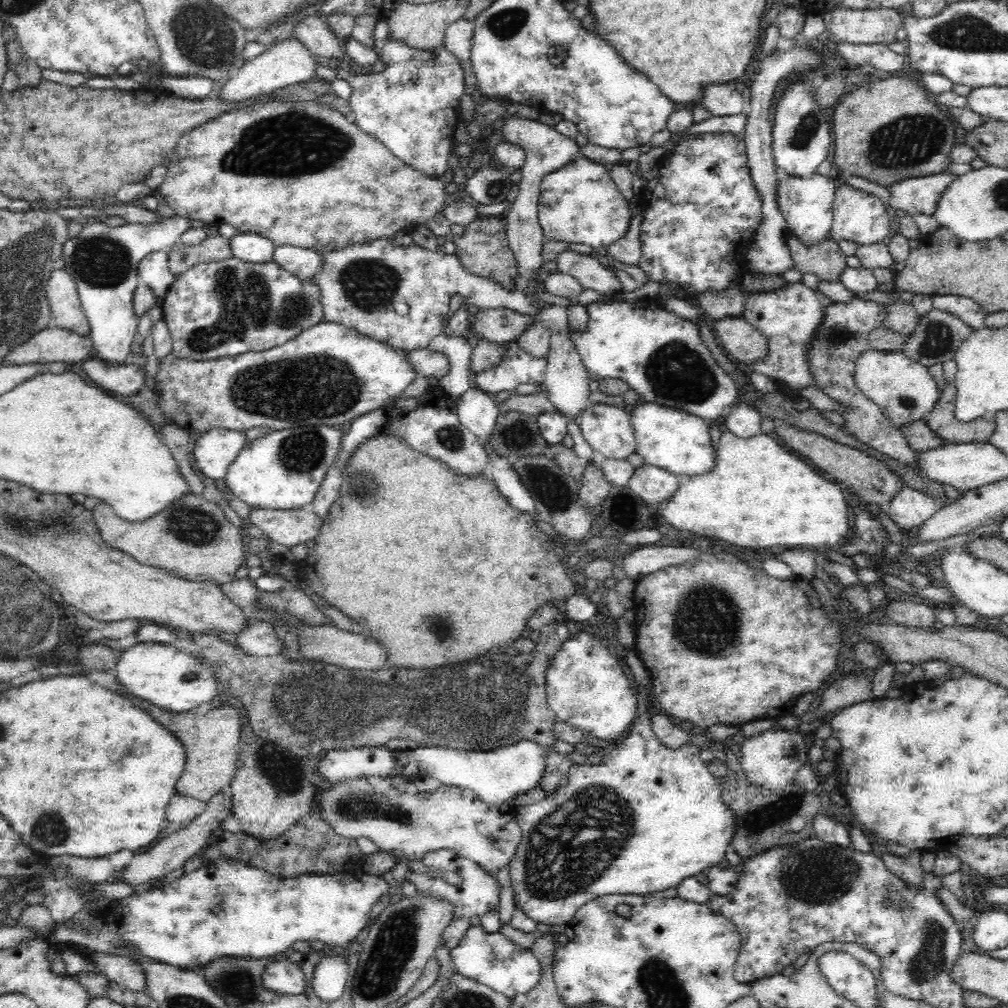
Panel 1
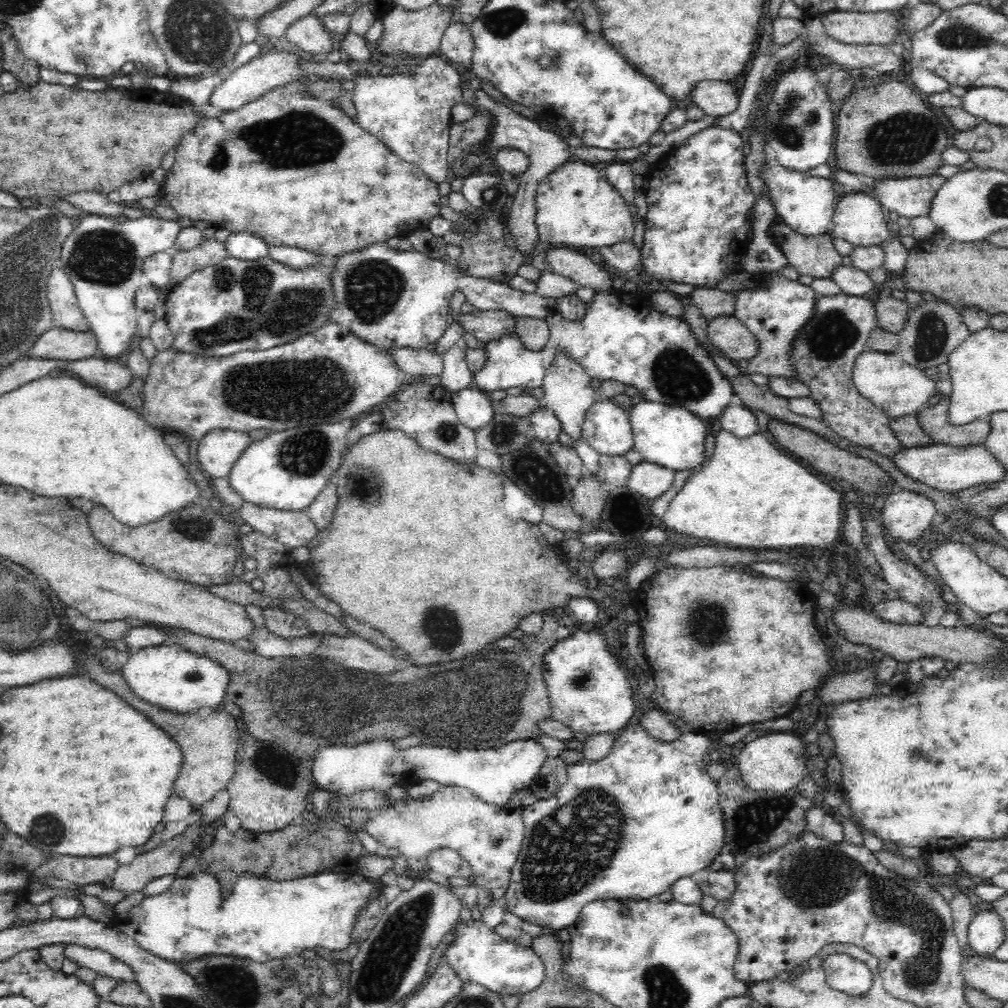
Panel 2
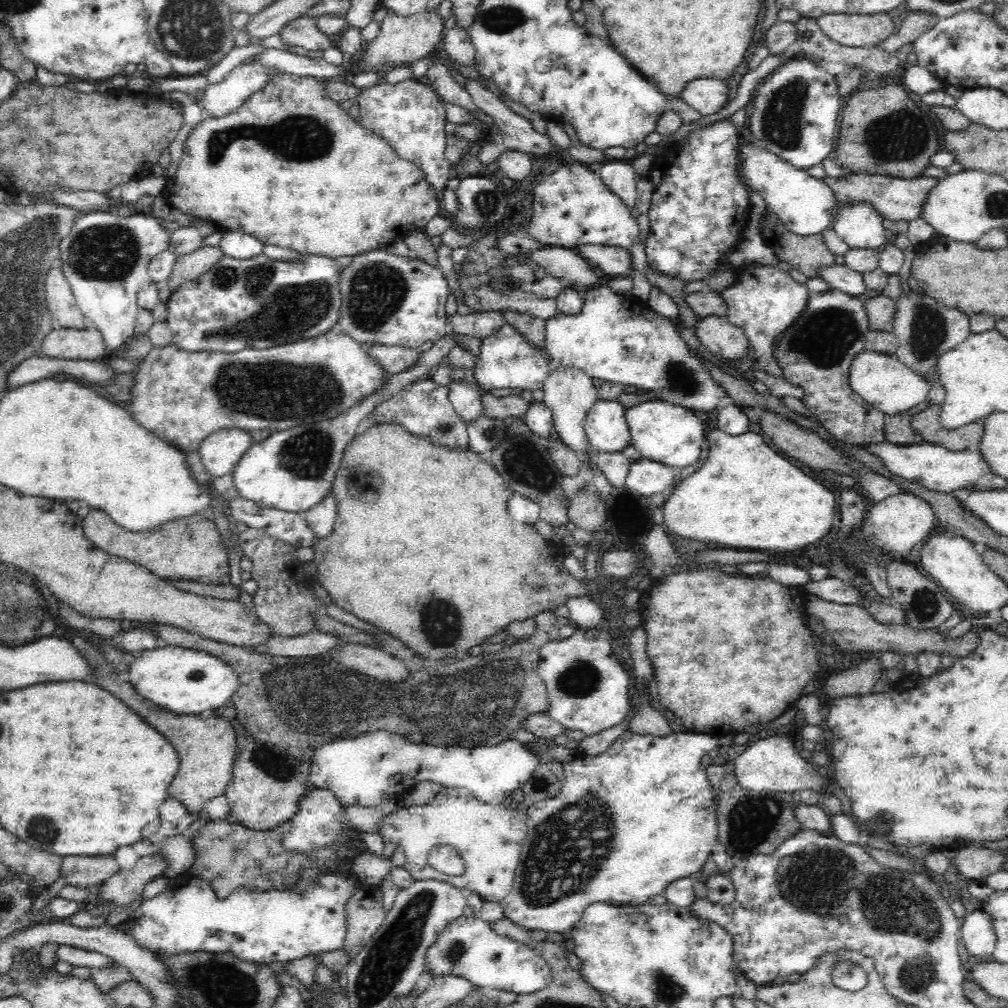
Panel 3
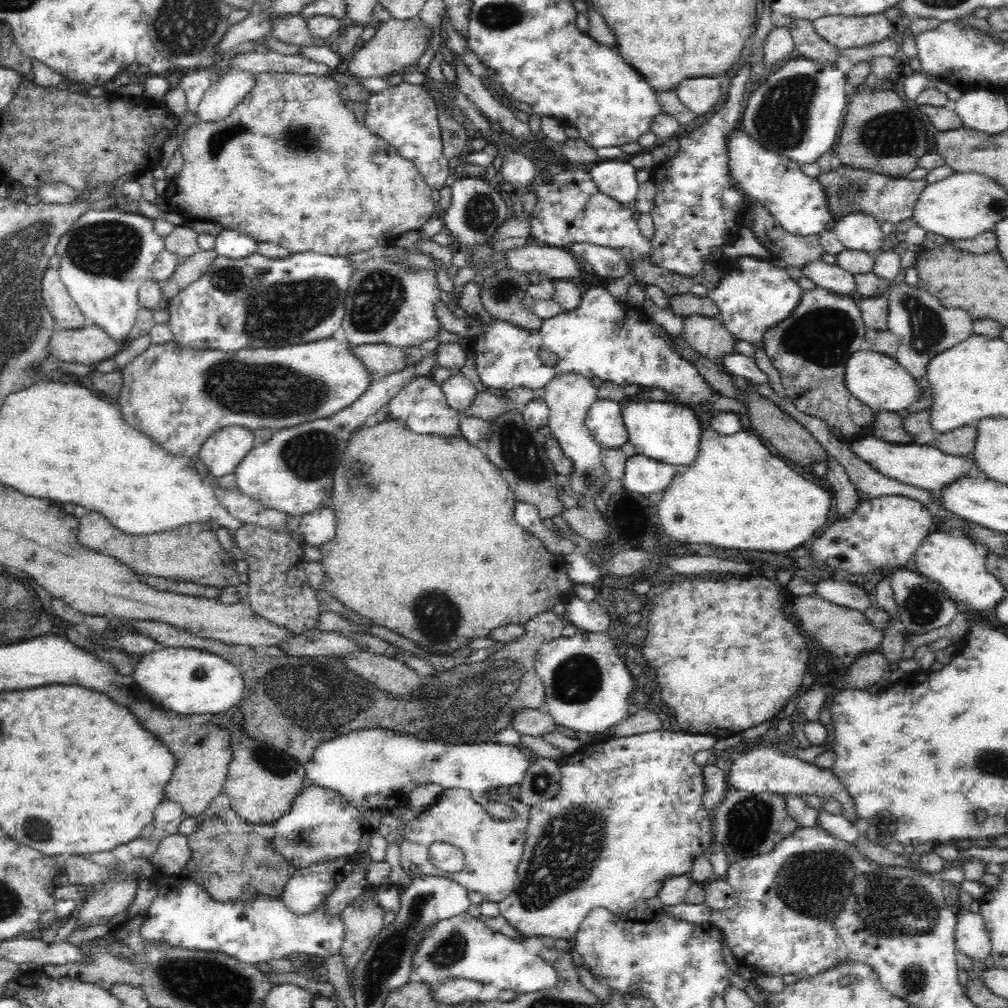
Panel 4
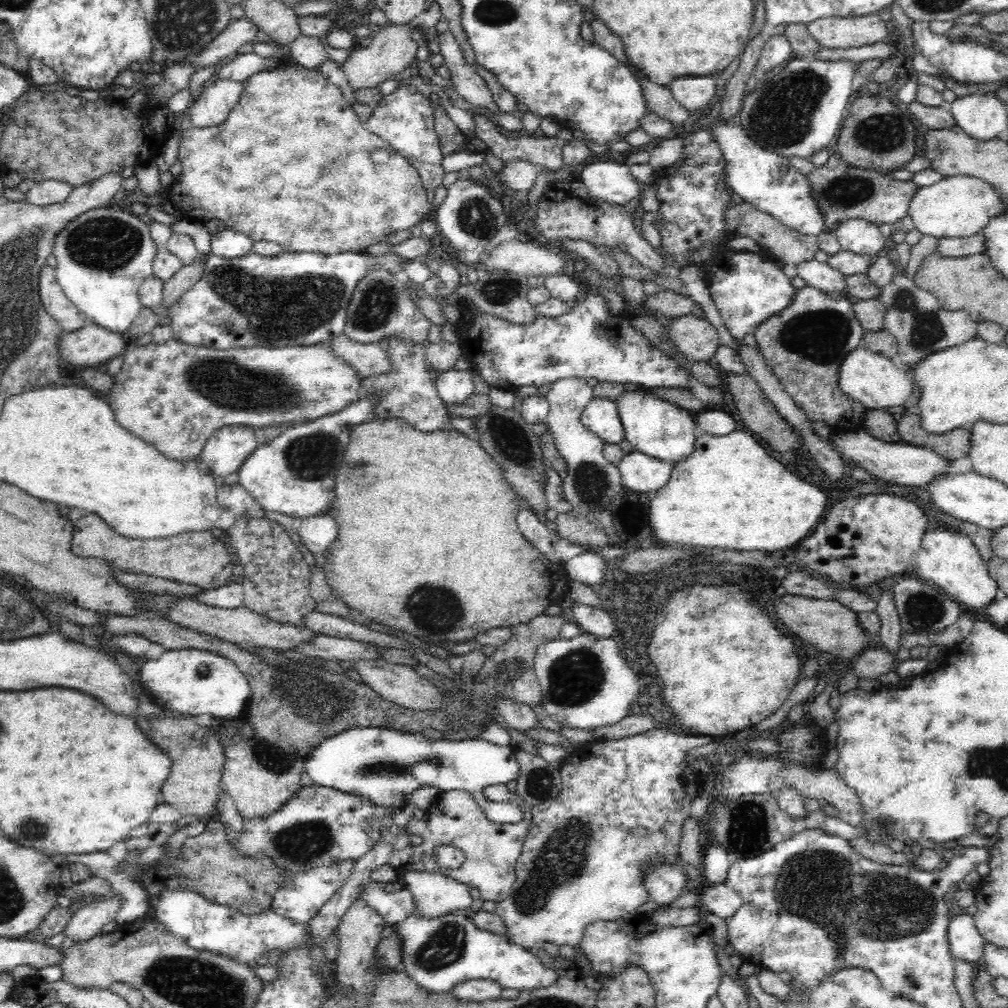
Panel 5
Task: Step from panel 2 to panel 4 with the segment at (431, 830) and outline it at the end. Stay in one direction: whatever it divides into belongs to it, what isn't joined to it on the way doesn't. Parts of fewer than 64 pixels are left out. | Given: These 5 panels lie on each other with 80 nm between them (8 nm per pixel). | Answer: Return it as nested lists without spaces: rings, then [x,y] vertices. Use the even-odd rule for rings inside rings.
[[[500,788],[491,793],[491,799],[499,803],[510,804],[515,808],[516,818],[513,821],[494,820],[489,815],[489,811],[481,804],[473,799],[473,796],[464,789],[443,789],[438,798],[434,800],[429,807],[422,808],[422,812],[418,812],[418,816],[414,816],[413,820],[402,823],[401,839],[398,839],[397,844],[400,845],[400,863],[406,874],[414,875],[432,875],[440,876],[446,879],[452,879],[458,884],[461,884],[470,892],[476,890],[480,892],[483,900],[490,902],[500,902],[504,900],[513,891],[513,885],[517,878],[517,866],[523,854],[526,828],[528,826],[530,817],[529,812],[531,806],[520,802],[520,799],[512,797],[508,788]],[[432,843],[448,843],[458,847],[463,851],[464,868],[460,872],[444,872],[436,868],[429,861],[429,846]]]

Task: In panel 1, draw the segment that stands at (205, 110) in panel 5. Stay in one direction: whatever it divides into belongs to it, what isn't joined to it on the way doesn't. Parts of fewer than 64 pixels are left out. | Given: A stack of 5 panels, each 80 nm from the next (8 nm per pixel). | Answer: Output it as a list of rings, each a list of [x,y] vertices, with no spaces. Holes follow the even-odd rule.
[[[290,37],[275,46],[270,45],[263,54],[246,62],[235,78],[230,78],[222,85],[218,98],[230,106],[238,106],[242,101],[254,100],[264,97],[266,94],[274,93],[278,89],[285,89],[287,86],[307,82],[315,79],[316,57],[313,56],[297,39]]]

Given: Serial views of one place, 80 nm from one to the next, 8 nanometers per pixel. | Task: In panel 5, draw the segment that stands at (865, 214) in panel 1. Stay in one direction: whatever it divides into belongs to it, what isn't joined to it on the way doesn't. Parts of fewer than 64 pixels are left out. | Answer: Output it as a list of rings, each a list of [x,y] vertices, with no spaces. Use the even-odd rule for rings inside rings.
[[[848,219],[834,229],[841,249],[854,252],[873,260],[875,254],[884,248],[887,237],[880,233],[878,225],[866,219]]]

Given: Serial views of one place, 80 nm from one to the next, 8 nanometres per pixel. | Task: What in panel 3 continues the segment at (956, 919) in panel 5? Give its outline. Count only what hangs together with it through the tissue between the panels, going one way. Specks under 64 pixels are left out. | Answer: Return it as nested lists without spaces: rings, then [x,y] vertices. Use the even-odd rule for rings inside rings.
[[[975,910],[964,915],[961,918],[959,937],[973,961],[992,959],[997,944],[997,932],[989,913]]]

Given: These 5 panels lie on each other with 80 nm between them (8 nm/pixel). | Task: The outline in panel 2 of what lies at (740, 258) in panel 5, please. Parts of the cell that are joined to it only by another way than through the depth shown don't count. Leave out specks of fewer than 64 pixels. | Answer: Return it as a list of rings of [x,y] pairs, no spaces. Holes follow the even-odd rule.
[[[780,270],[767,275],[758,276],[758,285],[754,285],[750,288],[734,290],[733,294],[734,312],[732,312],[732,316],[736,317],[736,319],[744,323],[746,327],[749,328],[749,331],[757,337],[758,341],[758,354],[756,356],[753,356],[749,360],[749,374],[763,374],[764,376],[788,377],[790,379],[796,380],[796,369],[793,368],[792,357],[789,356],[789,353],[792,351],[793,340],[796,338],[797,333],[805,326],[805,324],[810,319],[810,316],[814,314],[814,307],[817,306],[817,298],[814,294],[813,288],[810,288],[810,286],[803,286],[797,280],[788,280],[788,278],[786,278],[786,276],[784,276],[784,274]]]

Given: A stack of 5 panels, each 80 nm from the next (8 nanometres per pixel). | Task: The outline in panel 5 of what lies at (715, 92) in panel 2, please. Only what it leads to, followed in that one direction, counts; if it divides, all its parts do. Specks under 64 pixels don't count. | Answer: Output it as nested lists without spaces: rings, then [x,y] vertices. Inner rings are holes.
[[[715,75],[679,77],[668,84],[674,98],[689,112],[708,104],[716,90]]]

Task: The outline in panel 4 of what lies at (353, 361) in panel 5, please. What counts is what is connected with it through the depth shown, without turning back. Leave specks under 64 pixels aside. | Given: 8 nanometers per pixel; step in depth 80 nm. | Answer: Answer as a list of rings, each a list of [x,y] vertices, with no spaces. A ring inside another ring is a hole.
[[[386,343],[352,346],[352,351],[353,355],[369,369],[369,374],[380,374],[385,377],[400,372],[406,364],[404,351],[400,347]]]

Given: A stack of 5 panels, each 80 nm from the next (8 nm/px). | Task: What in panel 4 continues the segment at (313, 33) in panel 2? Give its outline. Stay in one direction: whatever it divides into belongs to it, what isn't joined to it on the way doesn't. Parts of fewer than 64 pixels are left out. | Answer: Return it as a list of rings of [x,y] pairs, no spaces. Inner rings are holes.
[[[300,14],[282,15],[282,18],[274,19],[270,34],[280,42],[298,47],[322,47],[330,44],[329,41],[314,37],[307,28],[306,19]]]

